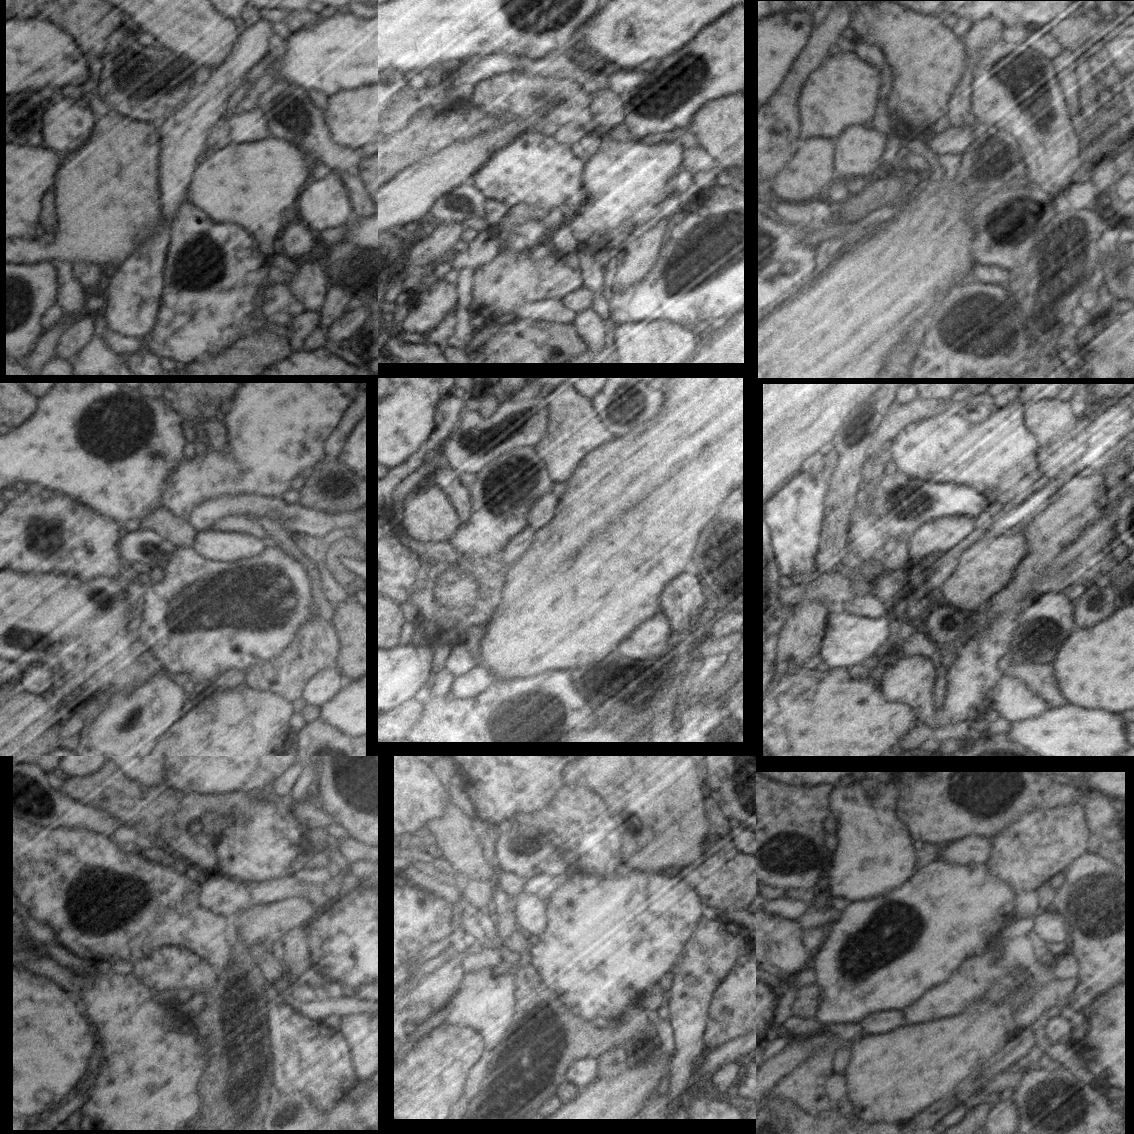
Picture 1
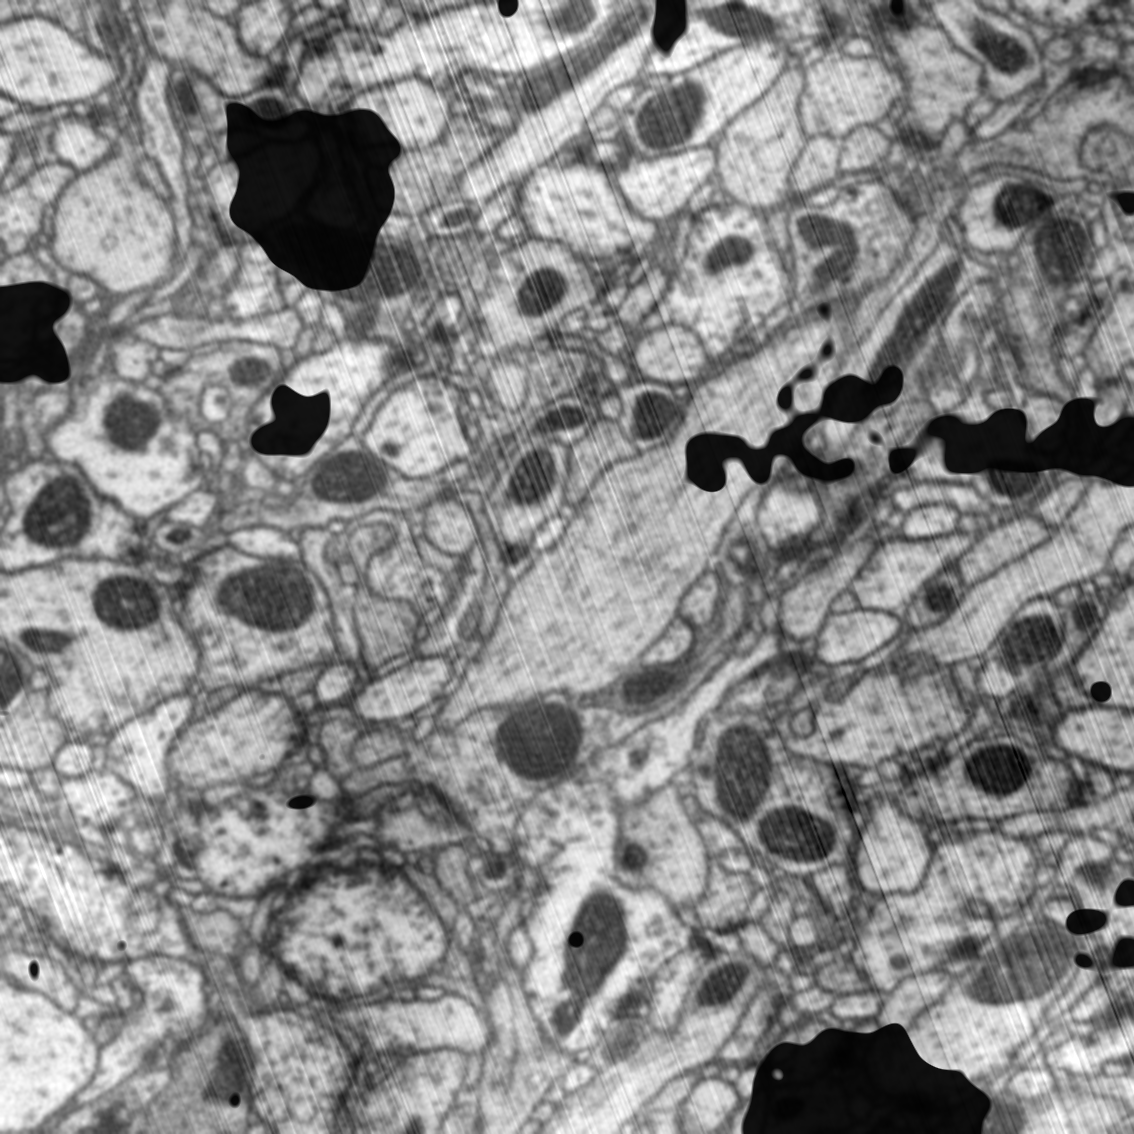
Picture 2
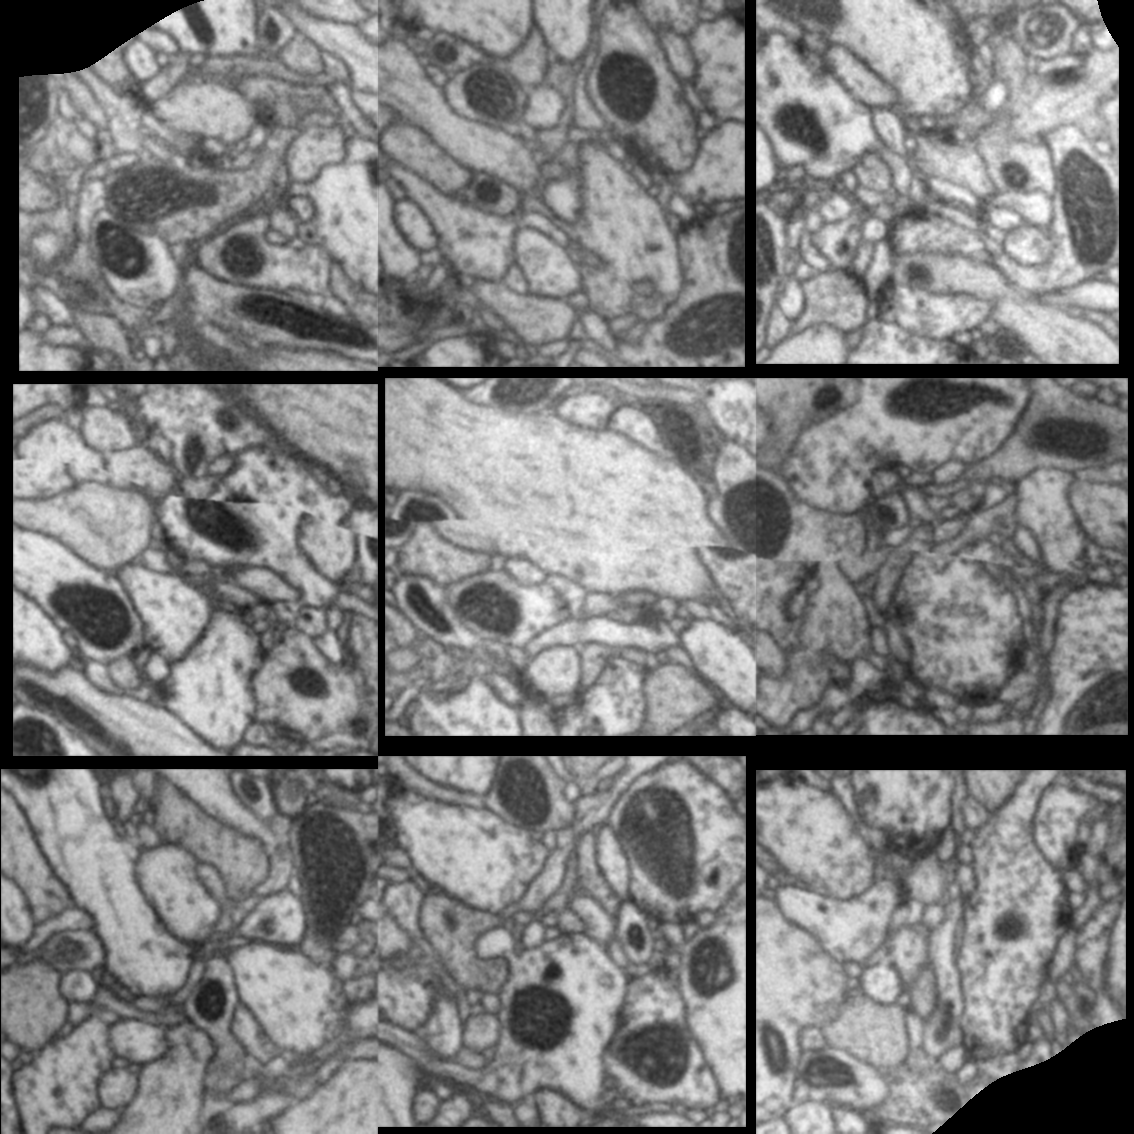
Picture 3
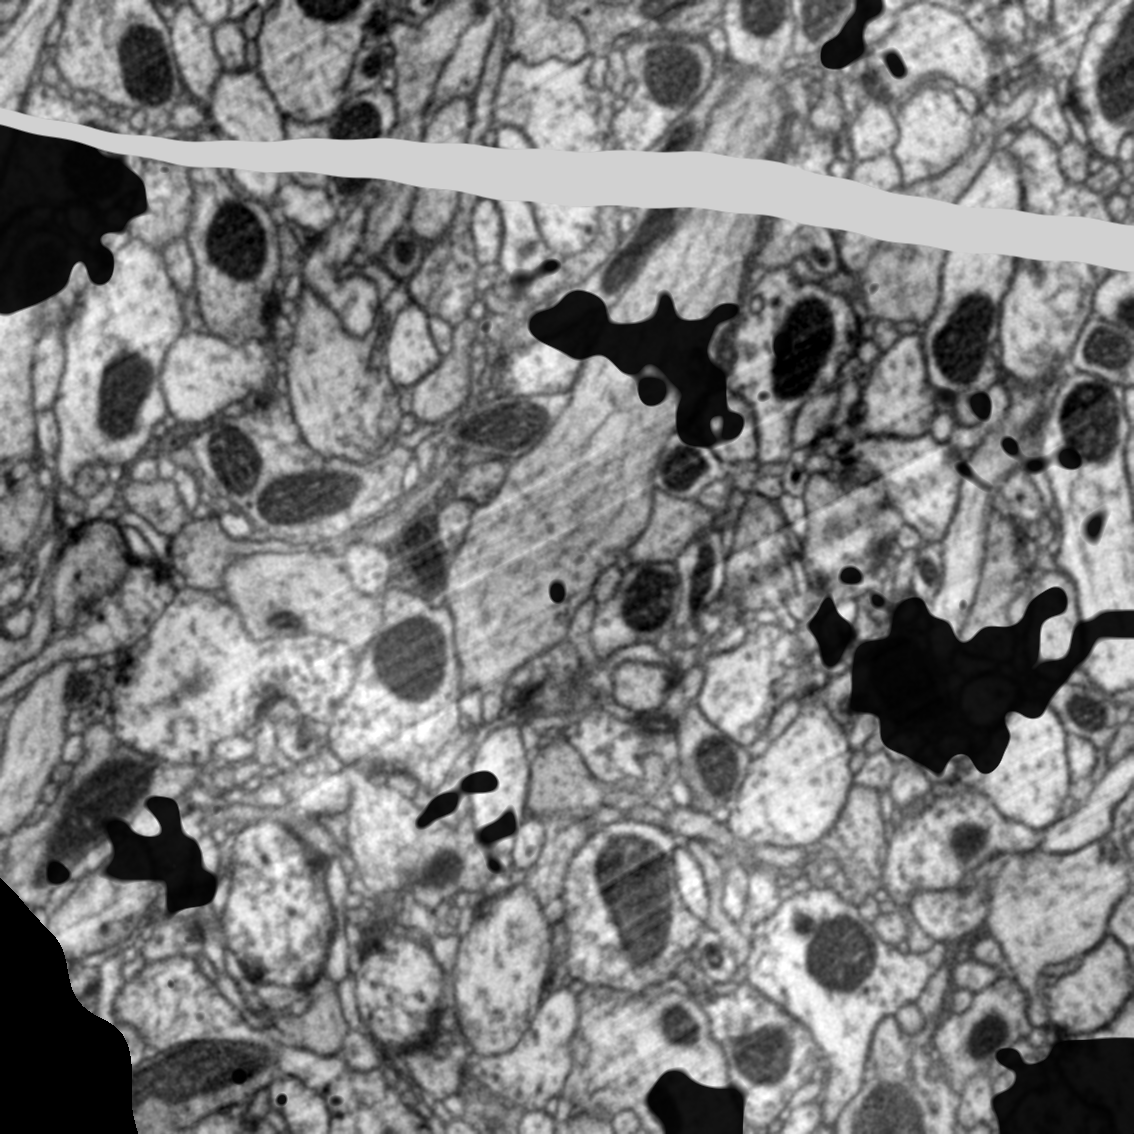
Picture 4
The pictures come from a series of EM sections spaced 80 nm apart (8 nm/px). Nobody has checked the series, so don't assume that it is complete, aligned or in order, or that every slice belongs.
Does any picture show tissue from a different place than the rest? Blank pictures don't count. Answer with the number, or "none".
none

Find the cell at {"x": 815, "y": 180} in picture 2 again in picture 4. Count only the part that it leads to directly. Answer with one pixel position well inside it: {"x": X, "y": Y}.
{"x": 870, "y": 179}

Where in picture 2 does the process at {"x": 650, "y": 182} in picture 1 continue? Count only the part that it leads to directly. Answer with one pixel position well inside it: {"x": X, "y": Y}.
{"x": 660, "y": 188}

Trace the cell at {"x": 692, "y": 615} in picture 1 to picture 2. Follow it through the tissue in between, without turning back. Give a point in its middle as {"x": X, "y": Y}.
{"x": 698, "y": 606}

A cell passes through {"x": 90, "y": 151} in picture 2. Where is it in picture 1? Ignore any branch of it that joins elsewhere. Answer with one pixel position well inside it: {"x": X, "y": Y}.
{"x": 69, "y": 122}

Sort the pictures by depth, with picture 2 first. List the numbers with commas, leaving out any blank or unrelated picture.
2, 3, 4, 1

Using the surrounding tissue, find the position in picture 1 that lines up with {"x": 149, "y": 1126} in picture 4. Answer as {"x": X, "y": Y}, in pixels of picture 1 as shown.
{"x": 203, "y": 1125}

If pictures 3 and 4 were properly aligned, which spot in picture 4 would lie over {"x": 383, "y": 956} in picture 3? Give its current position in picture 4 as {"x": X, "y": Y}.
{"x": 929, "y": 808}

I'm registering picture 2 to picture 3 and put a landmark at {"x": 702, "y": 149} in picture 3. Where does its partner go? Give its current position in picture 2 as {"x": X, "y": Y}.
{"x": 911, "y": 820}

